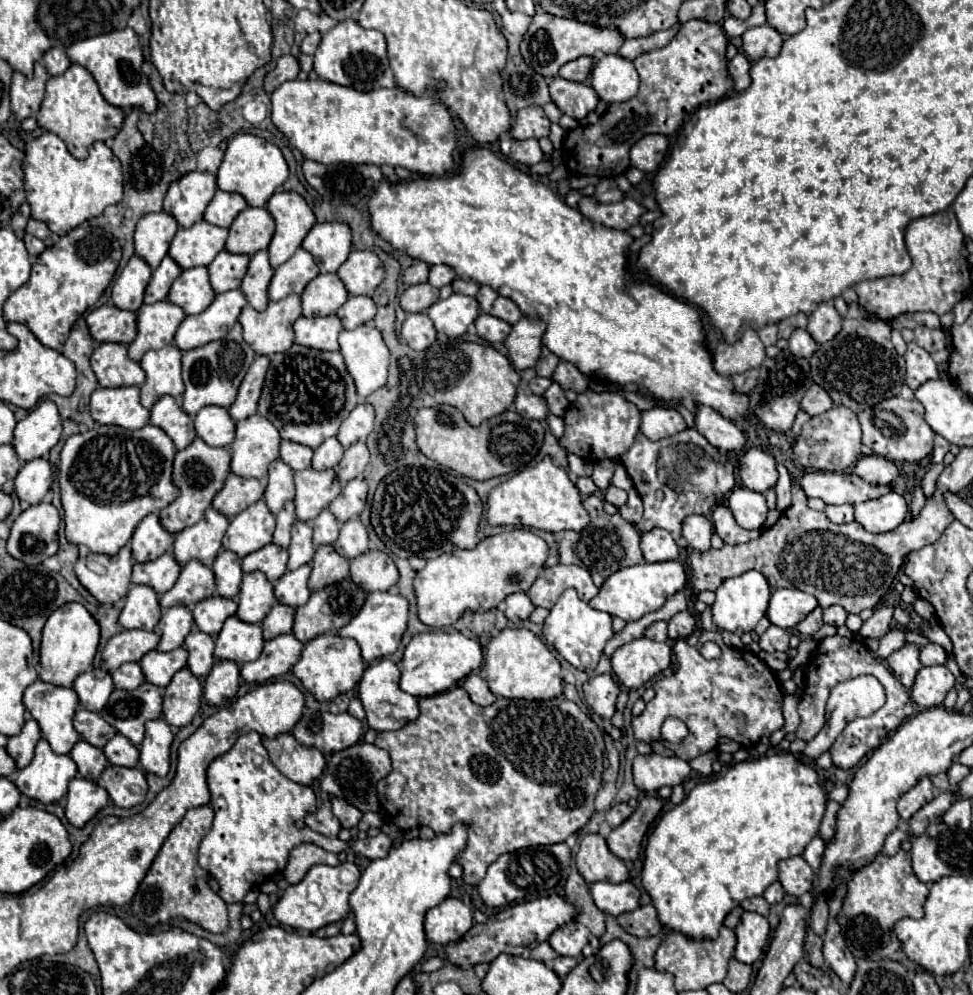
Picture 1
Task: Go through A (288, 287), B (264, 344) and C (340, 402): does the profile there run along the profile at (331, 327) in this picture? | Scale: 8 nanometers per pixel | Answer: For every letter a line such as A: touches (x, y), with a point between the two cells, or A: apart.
A: apart
B: touches (293, 329)
C: touches (315, 348)

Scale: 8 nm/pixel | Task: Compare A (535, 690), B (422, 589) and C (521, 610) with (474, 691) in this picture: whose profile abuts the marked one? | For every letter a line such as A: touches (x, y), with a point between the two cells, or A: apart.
A: touches (489, 689)
B: apart
C: apart

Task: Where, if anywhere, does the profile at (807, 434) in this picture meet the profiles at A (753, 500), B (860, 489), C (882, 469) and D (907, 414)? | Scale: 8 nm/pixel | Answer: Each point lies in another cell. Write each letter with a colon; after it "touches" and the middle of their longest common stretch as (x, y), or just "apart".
A: apart
B: touches (827, 470)
C: touches (856, 462)
D: touches (860, 429)

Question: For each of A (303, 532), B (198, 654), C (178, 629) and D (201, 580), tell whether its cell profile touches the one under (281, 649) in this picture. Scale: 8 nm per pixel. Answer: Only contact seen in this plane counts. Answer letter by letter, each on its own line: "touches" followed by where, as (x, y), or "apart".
A: apart
B: apart
C: apart
D: apart

